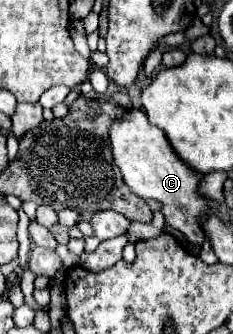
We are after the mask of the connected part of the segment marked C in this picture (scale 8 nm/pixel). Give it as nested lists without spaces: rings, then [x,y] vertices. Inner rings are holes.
[[[129,107],[117,117],[109,129],[109,141],[113,151],[113,163],[119,167],[123,181],[131,189],[131,193],[141,199],[159,201],[163,205],[165,223],[177,231],[181,231],[189,243],[195,247],[203,247],[205,235],[199,227],[199,215],[205,215],[207,199],[197,193],[197,183],[201,175],[193,173],[171,149],[163,131],[147,121],[147,113],[137,107]]]

